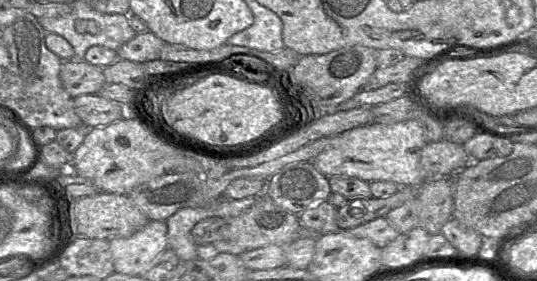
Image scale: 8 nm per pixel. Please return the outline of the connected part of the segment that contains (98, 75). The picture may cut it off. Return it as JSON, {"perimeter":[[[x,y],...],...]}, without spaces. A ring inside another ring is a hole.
{"perimeter":[[[84,60],[63,61],[59,73],[65,90],[73,98],[86,94],[98,94],[106,83],[103,67]]]}

